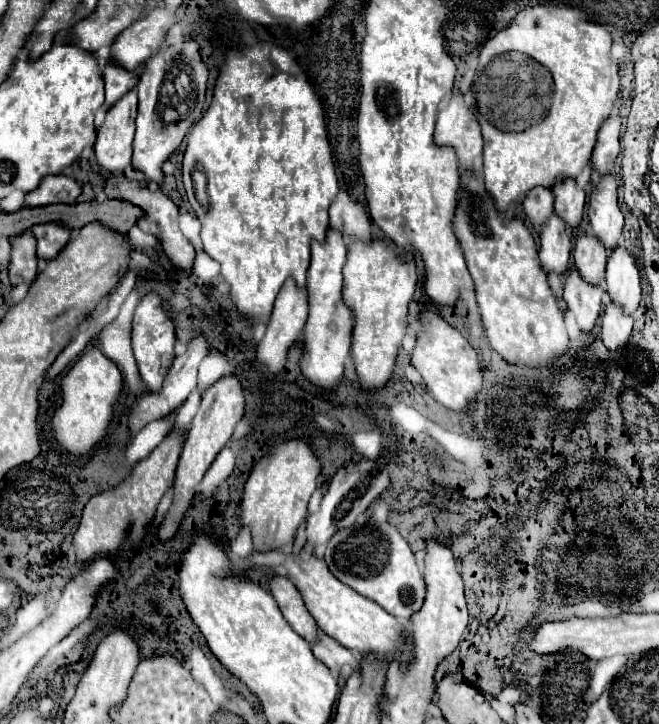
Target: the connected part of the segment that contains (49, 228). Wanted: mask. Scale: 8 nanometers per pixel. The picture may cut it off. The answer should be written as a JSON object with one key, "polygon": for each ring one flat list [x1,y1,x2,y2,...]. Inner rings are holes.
{"polygon":[[34,225,32,233,38,241,36,257,52,261,70,241,70,229,66,231,62,225]]}

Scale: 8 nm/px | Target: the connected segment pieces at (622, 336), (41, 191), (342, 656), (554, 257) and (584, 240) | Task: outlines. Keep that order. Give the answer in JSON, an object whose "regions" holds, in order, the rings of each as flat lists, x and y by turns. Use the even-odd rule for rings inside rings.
{"regions":[[[608,303,602,311,600,321,602,321,600,339,604,341,606,349,610,353,618,353,620,349,624,349,632,335,632,317,624,315,616,305]],[[50,175,44,177,38,189,26,195,24,203,28,207,44,207,50,203,74,203,76,197,82,193,80,185,66,175]],[[324,633,320,635,320,641,312,645,312,651,316,659,320,659,332,673,340,673,344,665,350,665,352,671,360,669,360,661,346,647,338,645,338,641]],[[552,215,540,233,540,263,546,273,564,275,570,265,572,235,566,225]],[[588,233,576,239,574,267,586,281,592,281,592,285,600,285,606,271,606,261,608,253,594,235]]]}

